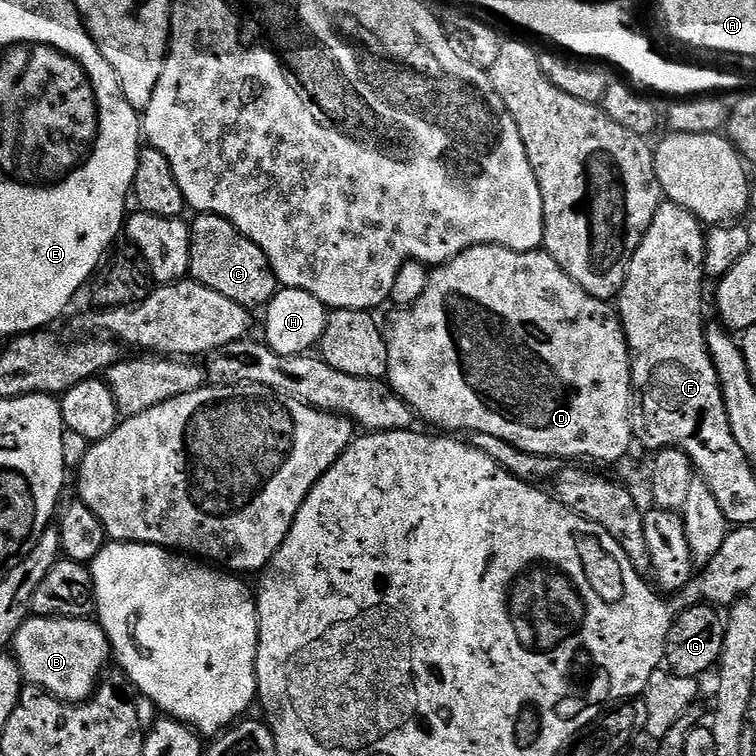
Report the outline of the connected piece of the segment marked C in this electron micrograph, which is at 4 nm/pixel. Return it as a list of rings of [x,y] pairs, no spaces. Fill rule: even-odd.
[[[209,212],[197,215],[190,227],[191,279],[197,280],[210,290],[218,290],[226,298],[231,298],[249,310],[263,309],[278,291],[278,281],[266,254],[246,234],[242,234],[226,218]]]

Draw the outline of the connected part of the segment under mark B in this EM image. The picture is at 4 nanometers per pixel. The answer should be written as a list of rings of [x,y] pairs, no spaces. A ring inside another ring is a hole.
[[[29,615],[10,645],[20,675],[29,685],[57,700],[83,702],[96,691],[104,667],[110,664],[108,636],[95,619],[79,616]]]

